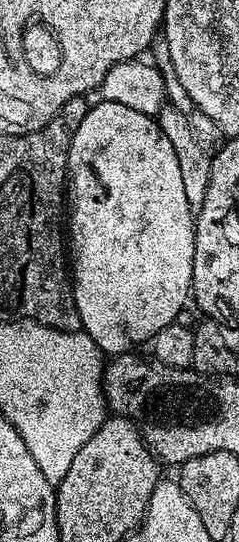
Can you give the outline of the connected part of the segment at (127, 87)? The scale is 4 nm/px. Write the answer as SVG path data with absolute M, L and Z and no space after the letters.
M134 59L132 61L120 61L107 75L103 75L103 83L95 91L97 101L103 103L123 103L134 111L143 111L143 115L155 118L160 125L163 135L167 135L168 142L175 149L175 159L179 159L179 175L183 175L183 192L187 194L189 208L196 211L201 208L203 195L207 195L207 183L209 182L210 154L203 151L195 143L195 135L191 135L191 123L189 113L180 113L177 109L165 109L161 114L161 104L165 101L167 90L165 88L165 76L162 75L156 64L145 59Z

